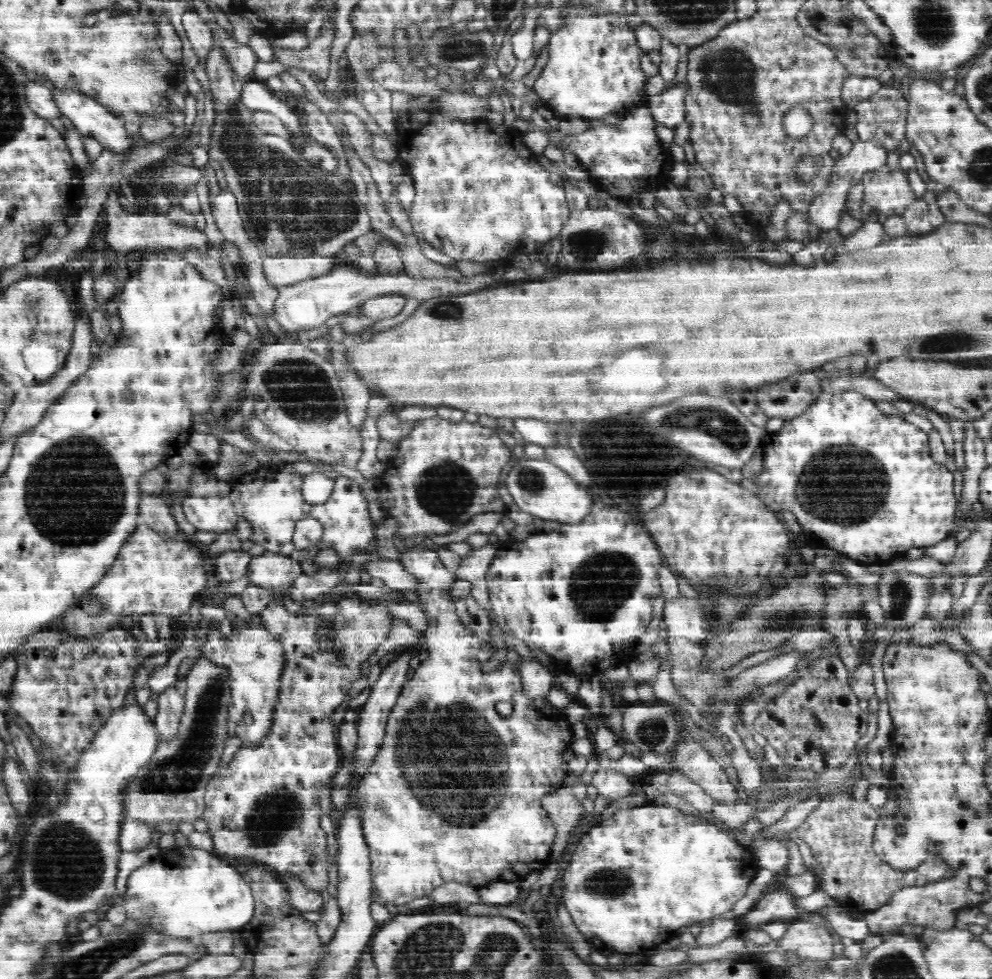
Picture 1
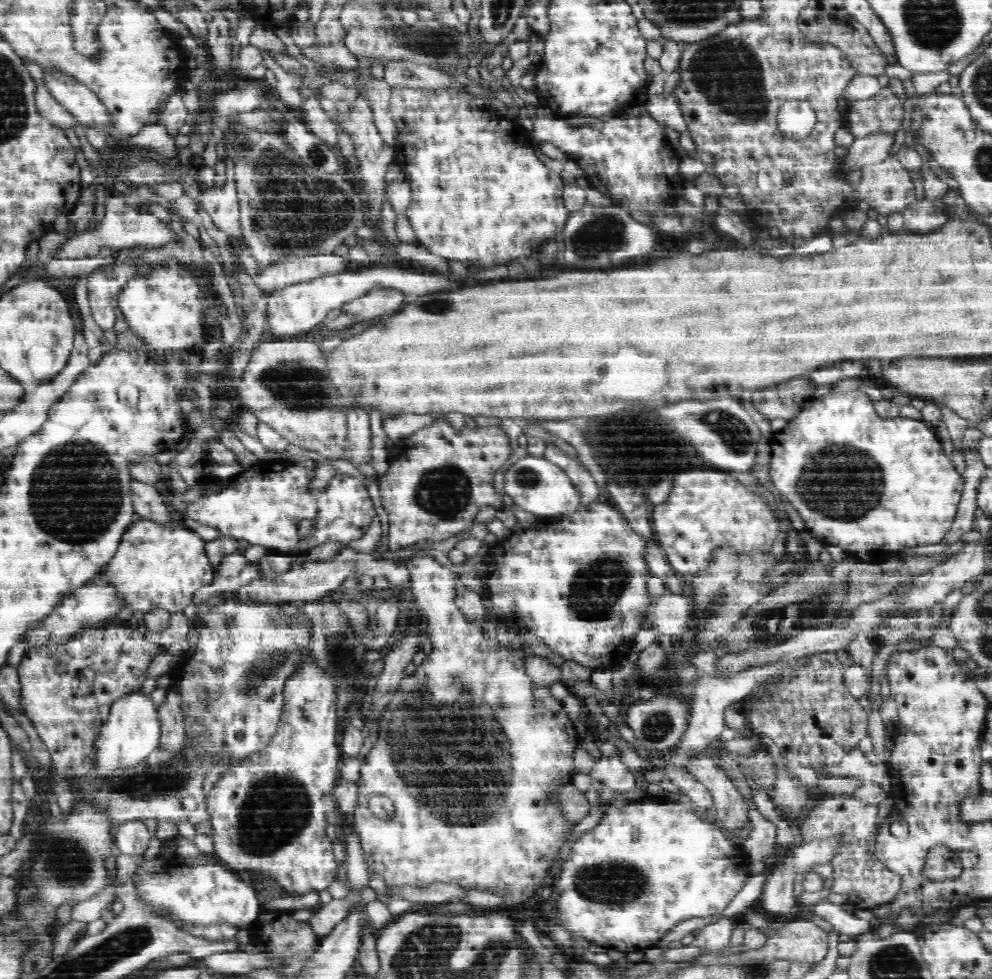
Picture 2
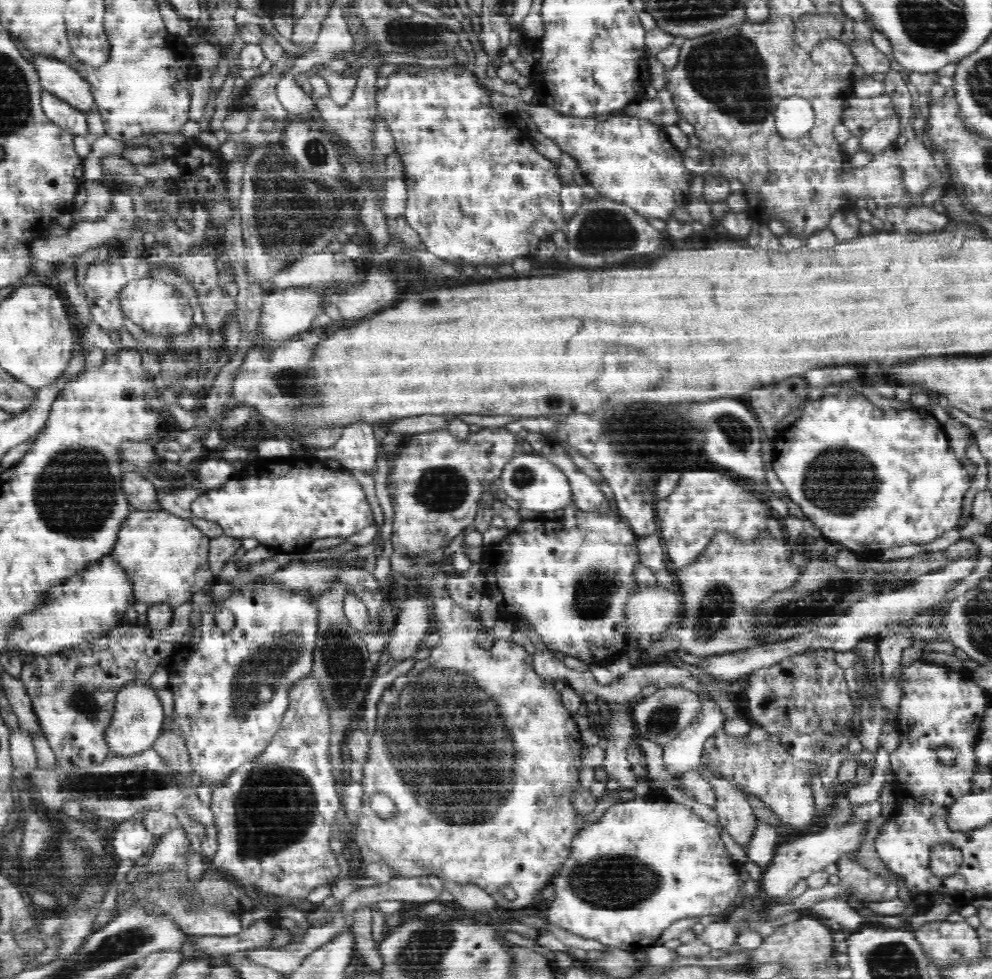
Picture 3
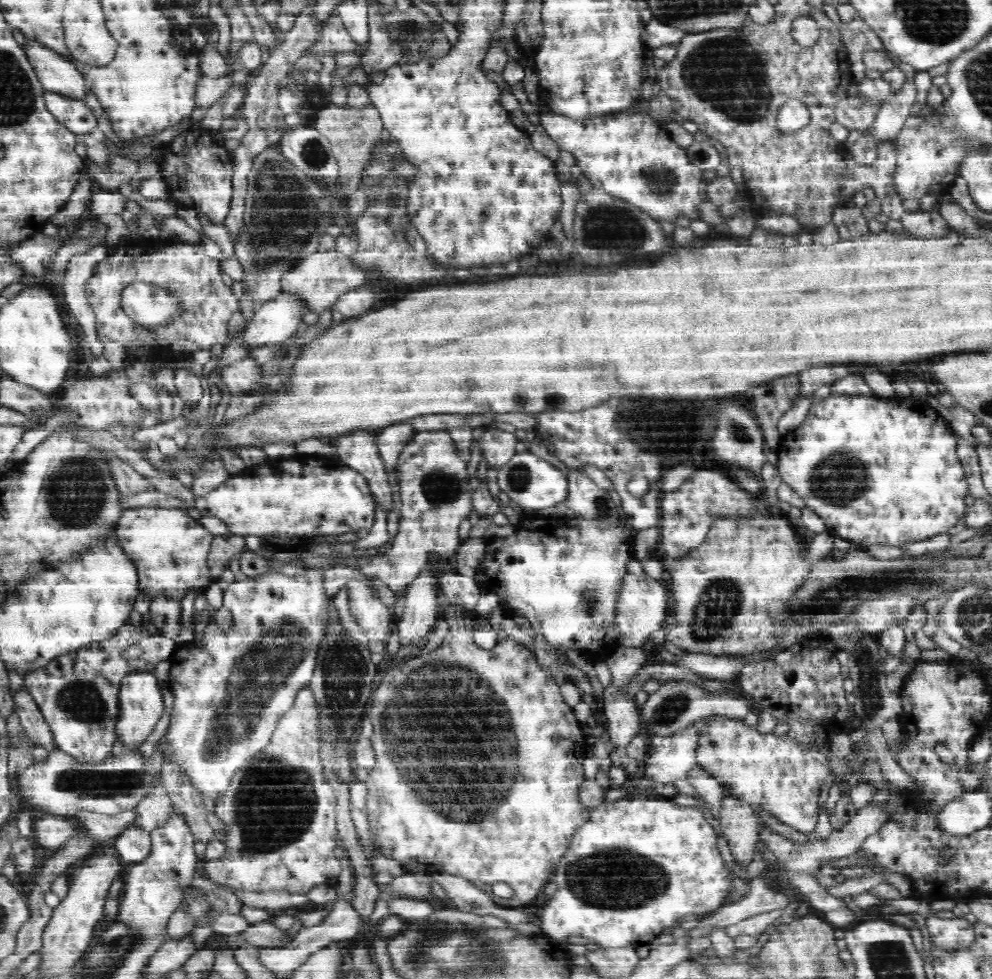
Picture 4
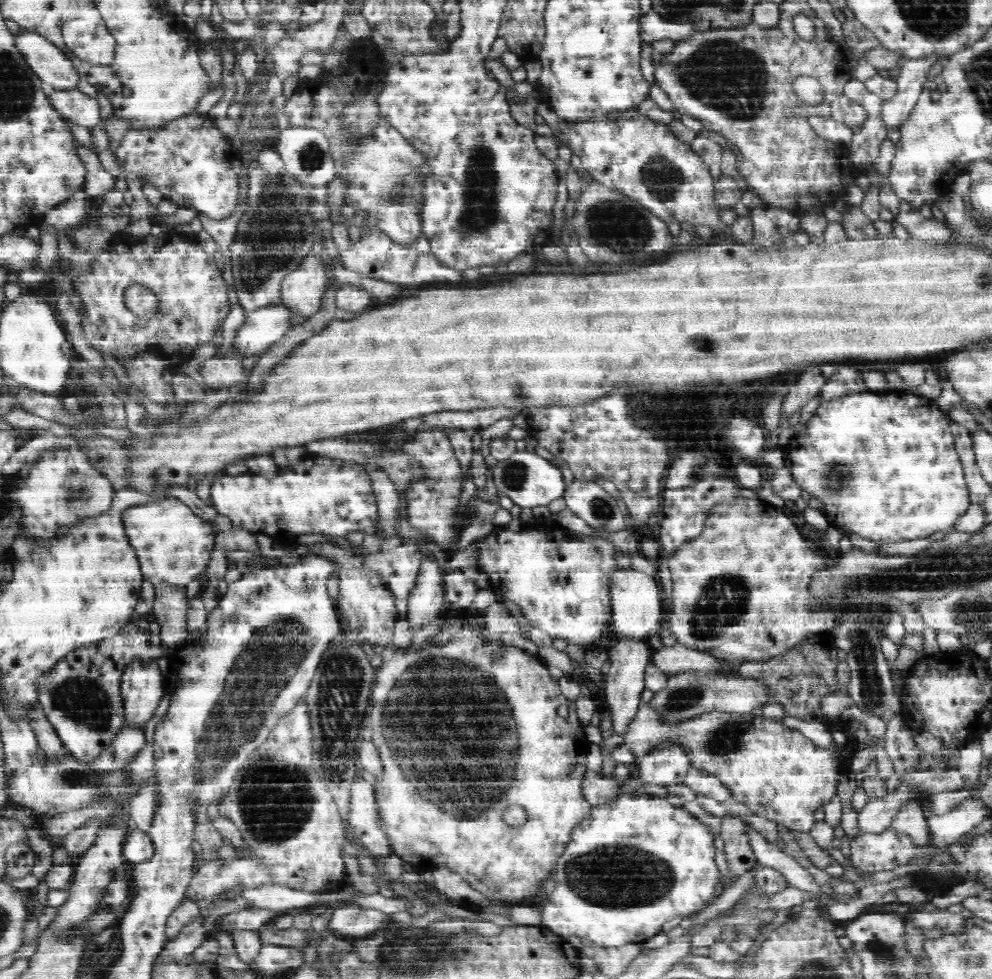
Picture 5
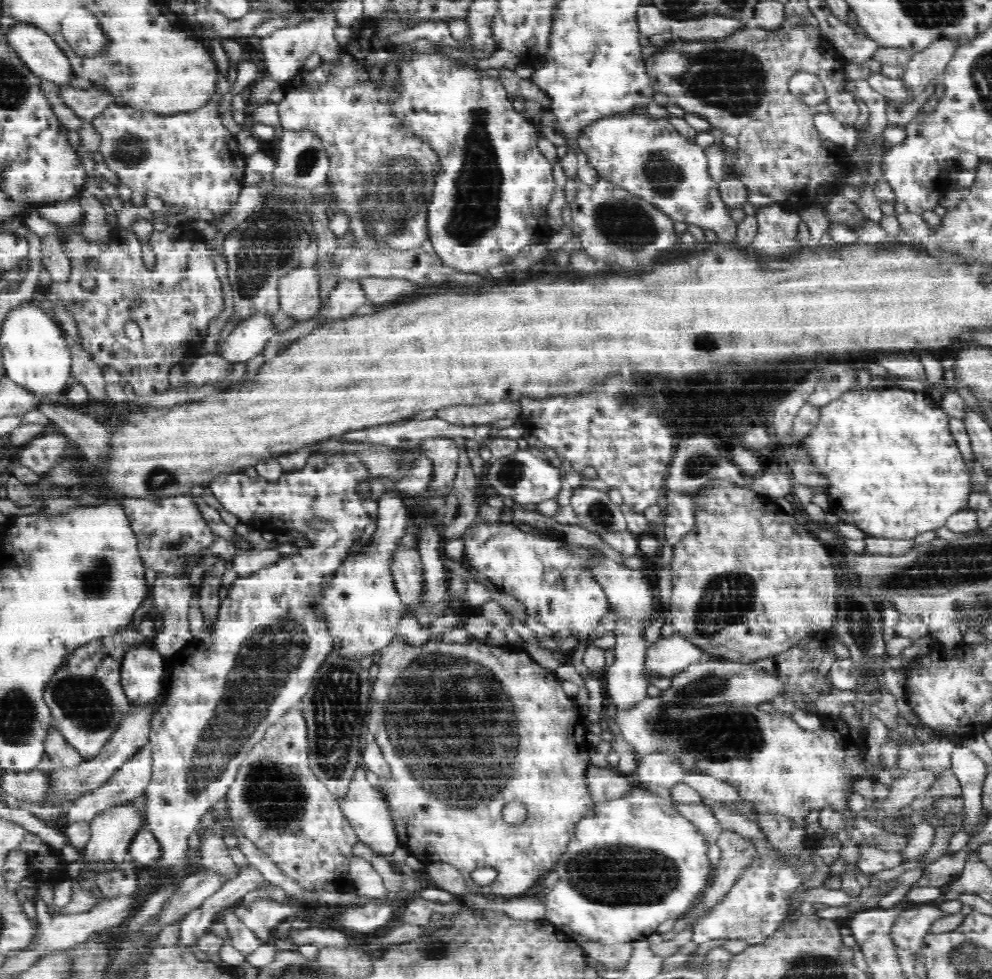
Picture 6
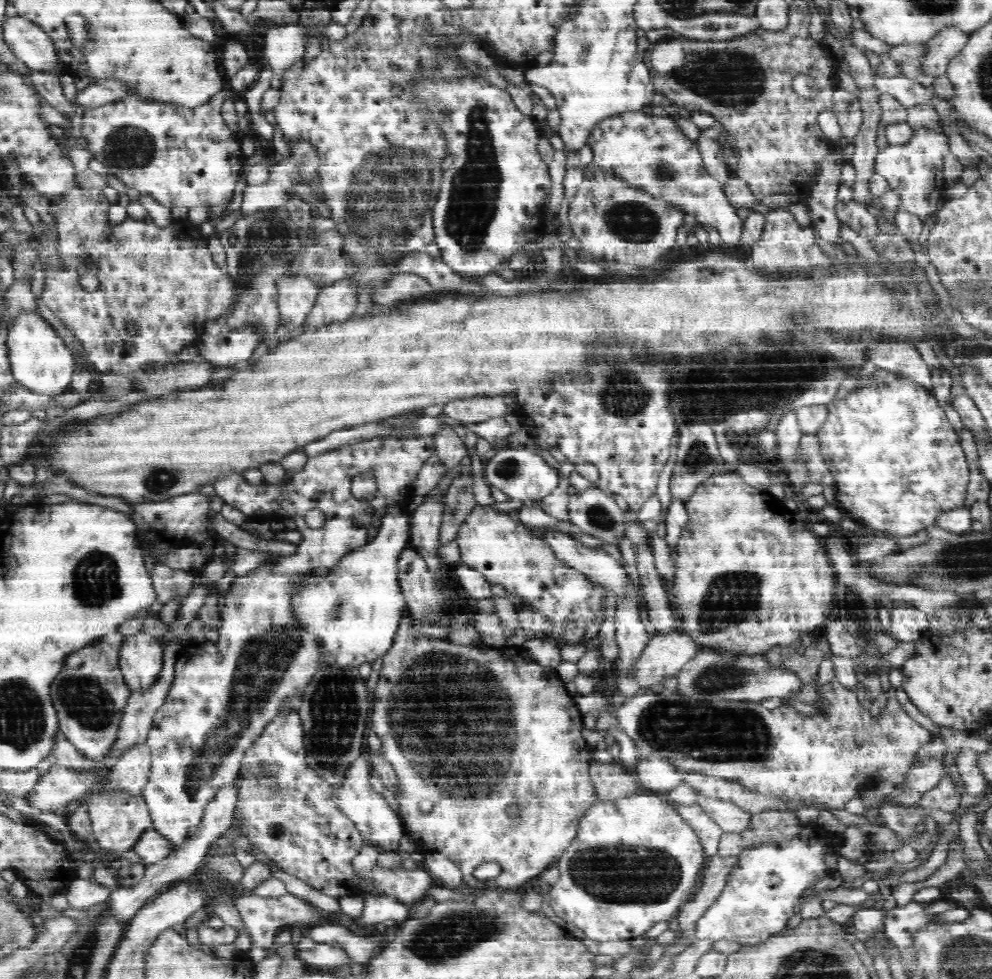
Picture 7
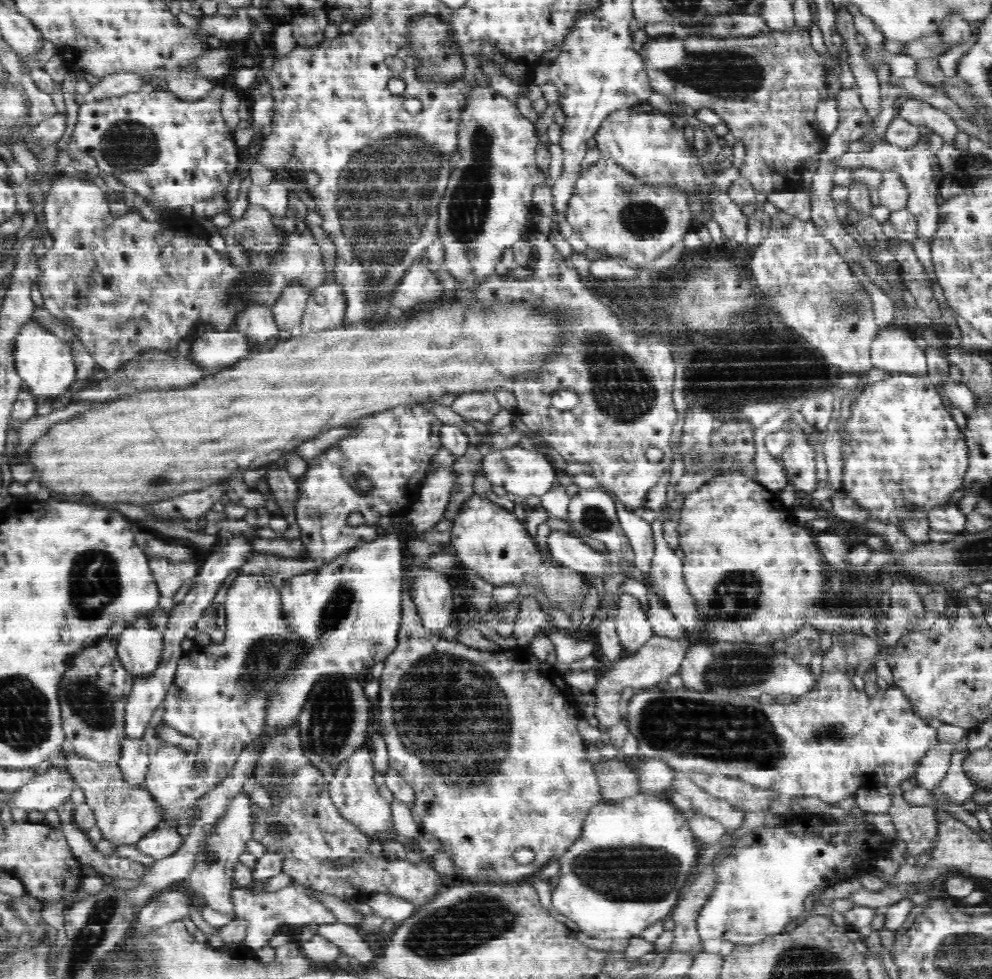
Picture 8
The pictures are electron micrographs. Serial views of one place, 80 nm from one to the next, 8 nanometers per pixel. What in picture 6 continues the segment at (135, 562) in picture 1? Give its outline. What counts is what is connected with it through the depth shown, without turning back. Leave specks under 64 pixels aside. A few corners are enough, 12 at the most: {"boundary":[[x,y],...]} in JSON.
{"boundary":[[190,497],[121,500],[146,570],[182,573],[216,535]]}

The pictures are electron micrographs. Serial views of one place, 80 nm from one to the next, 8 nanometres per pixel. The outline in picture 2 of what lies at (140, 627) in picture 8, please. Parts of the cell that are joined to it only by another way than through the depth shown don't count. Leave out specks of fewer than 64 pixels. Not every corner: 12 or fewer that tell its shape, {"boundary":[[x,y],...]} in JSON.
{"boundary":[[124,694],[97,736],[91,772],[131,768],[158,749],[150,696]]}

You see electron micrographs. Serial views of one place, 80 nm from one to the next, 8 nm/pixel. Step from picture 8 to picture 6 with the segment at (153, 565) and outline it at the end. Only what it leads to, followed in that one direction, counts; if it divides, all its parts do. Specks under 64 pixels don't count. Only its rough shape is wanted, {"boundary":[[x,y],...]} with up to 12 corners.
{"boundary":[[157,573],[153,602],[163,620],[155,648],[167,659],[192,645],[190,576]]}

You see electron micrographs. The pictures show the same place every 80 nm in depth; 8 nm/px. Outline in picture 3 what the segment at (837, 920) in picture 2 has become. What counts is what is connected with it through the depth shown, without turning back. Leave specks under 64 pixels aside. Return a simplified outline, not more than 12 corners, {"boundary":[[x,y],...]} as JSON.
{"boundary":[[834,897],[813,906],[819,918],[834,920],[842,931],[866,925],[848,901]]}

